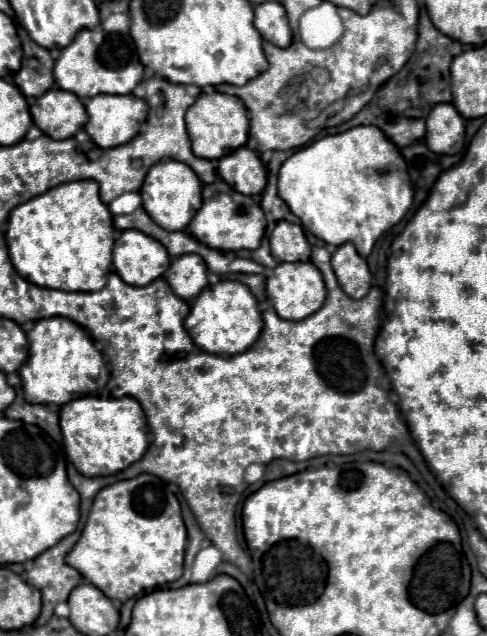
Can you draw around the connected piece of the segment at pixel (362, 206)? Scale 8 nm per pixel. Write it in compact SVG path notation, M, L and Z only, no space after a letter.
M354 126L296 150L280 166L278 196L316 238L332 246L352 242L366 258L376 240L404 218L414 188L400 148L376 126Z

